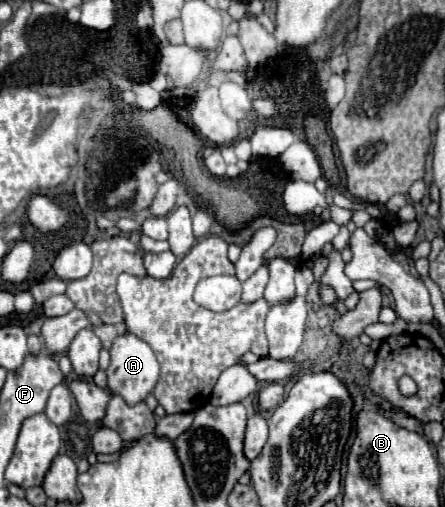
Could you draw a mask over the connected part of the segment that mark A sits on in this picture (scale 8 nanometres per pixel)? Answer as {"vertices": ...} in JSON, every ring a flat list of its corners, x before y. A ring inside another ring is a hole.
{"vertices":[[124,333,114,339,114,343,110,347,110,355,112,355,112,363,106,369,108,389,112,393,122,395,128,405,136,405,136,403,144,401,146,395,154,389,154,385,158,381,158,373,160,373,160,367,158,367,158,361,156,361,152,347,146,341,138,339,136,335]]}

